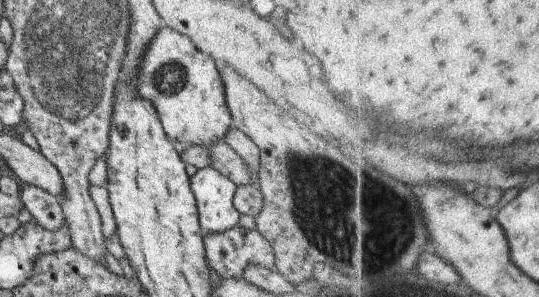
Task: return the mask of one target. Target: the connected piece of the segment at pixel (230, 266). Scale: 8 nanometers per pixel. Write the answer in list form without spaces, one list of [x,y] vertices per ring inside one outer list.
[[[233,226],[224,232],[202,233],[206,262],[222,279],[240,279],[249,265],[259,265],[274,272],[273,250],[270,243],[256,229]]]

